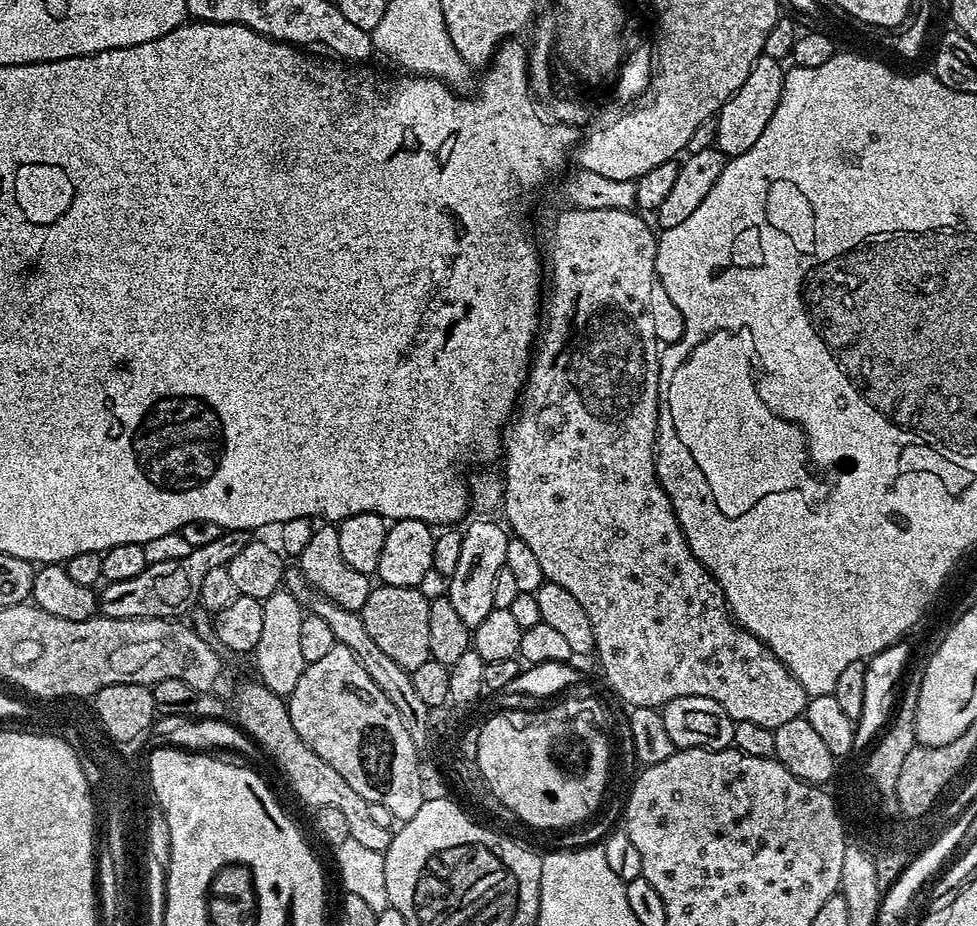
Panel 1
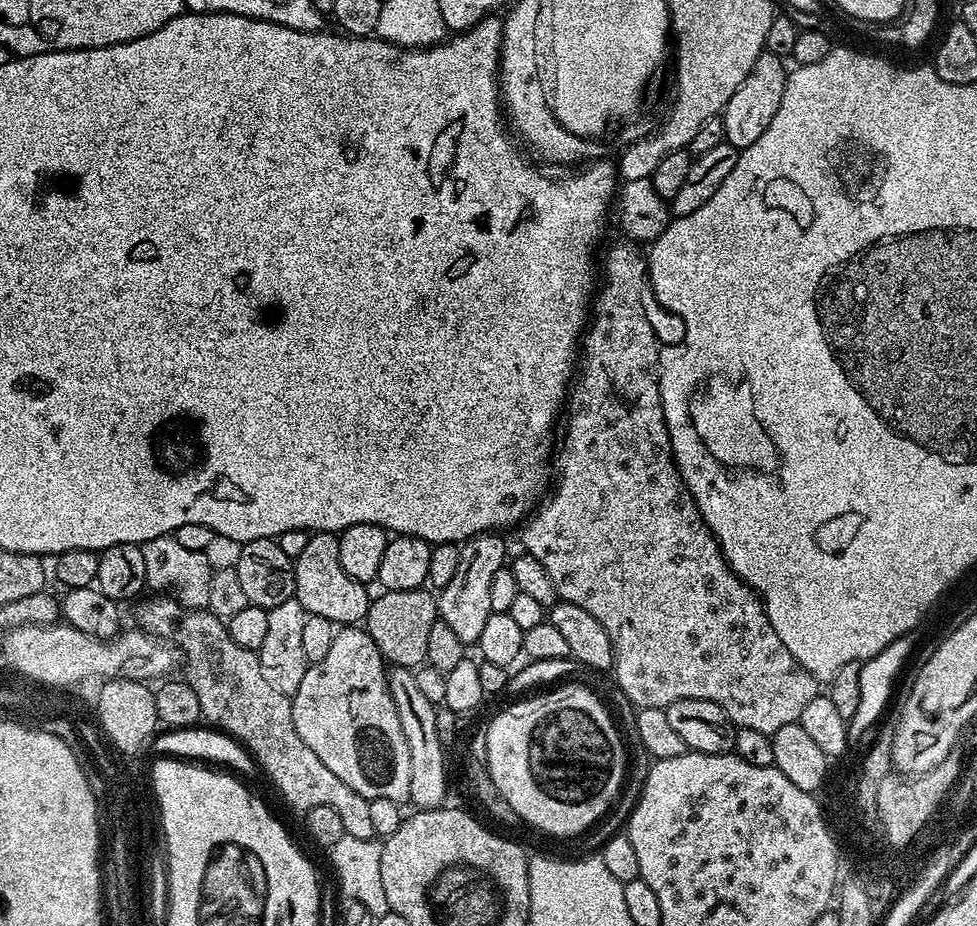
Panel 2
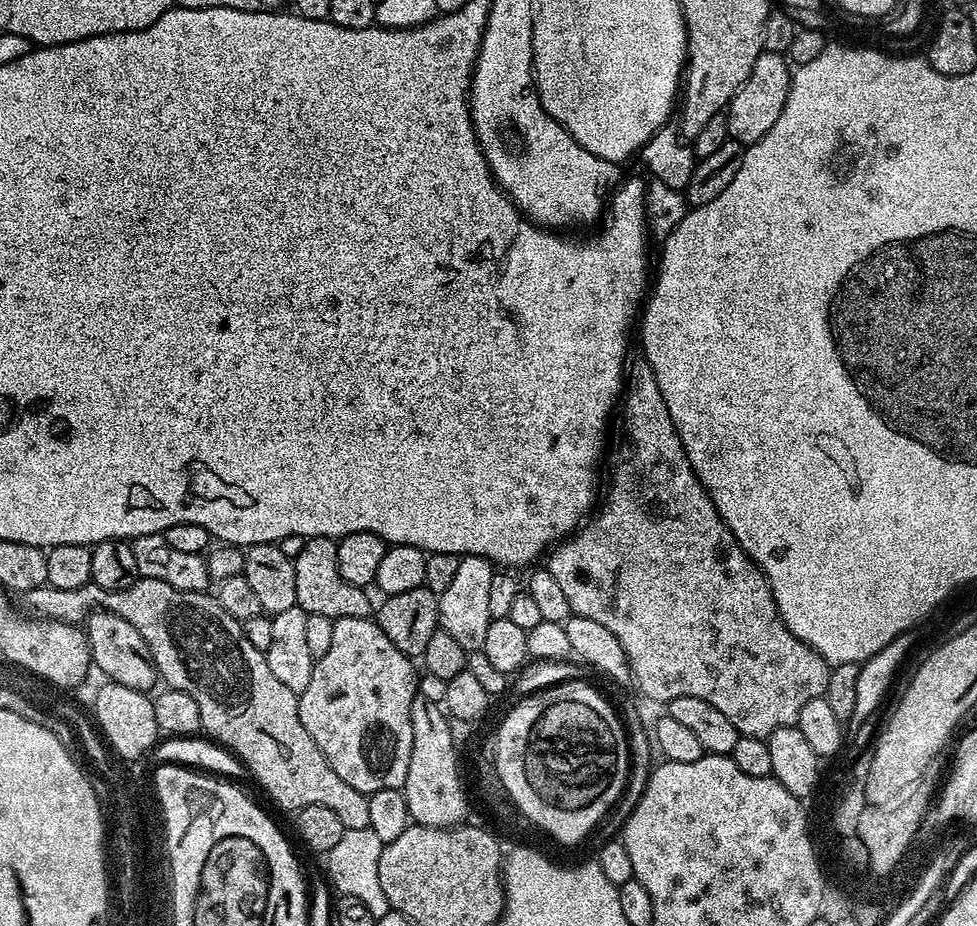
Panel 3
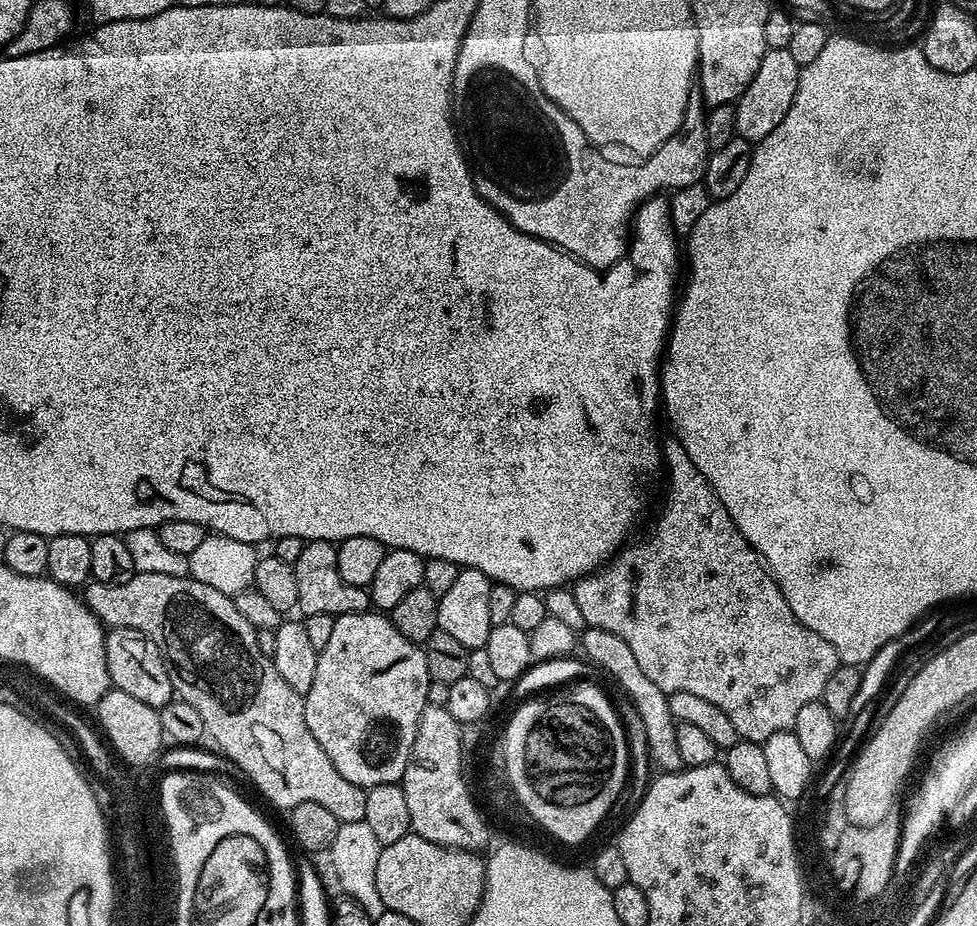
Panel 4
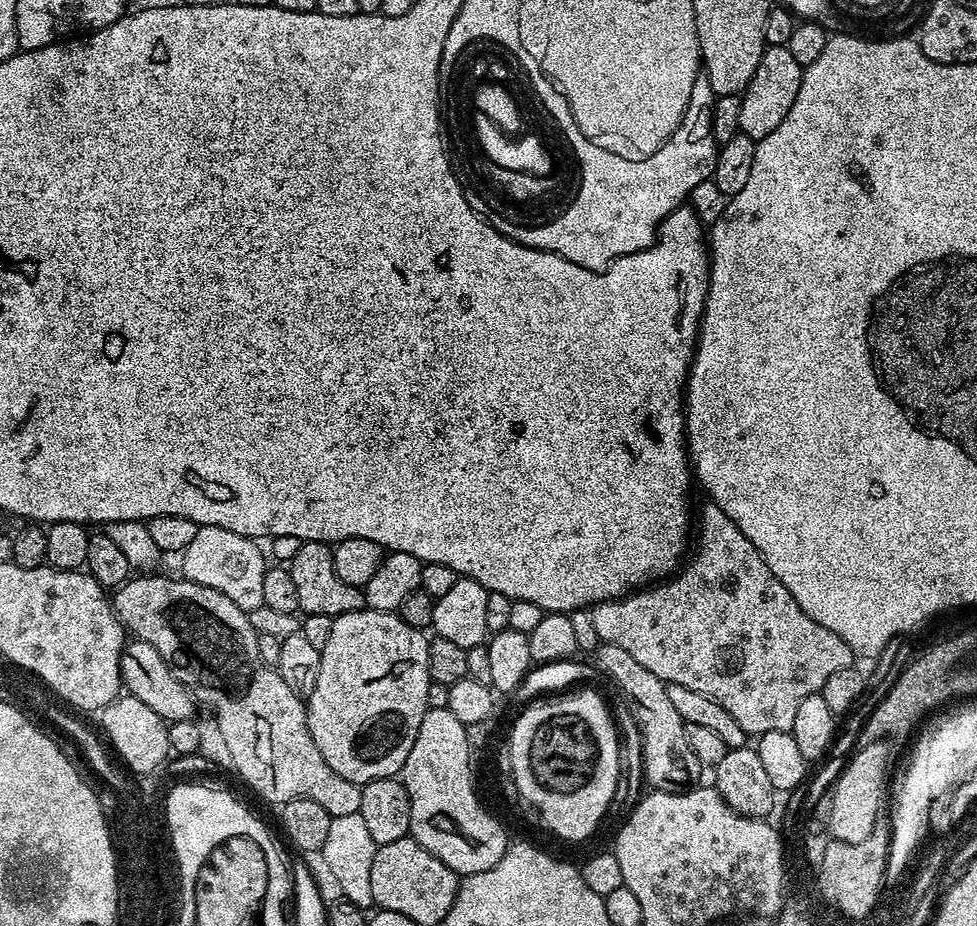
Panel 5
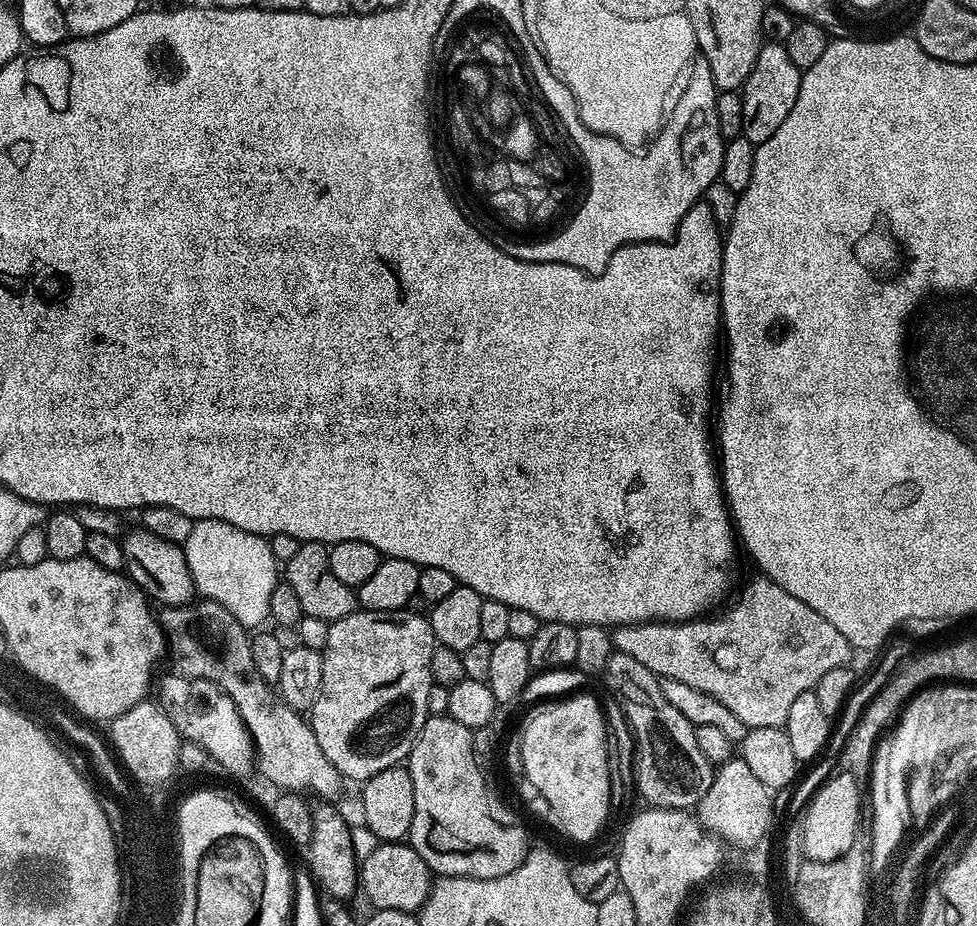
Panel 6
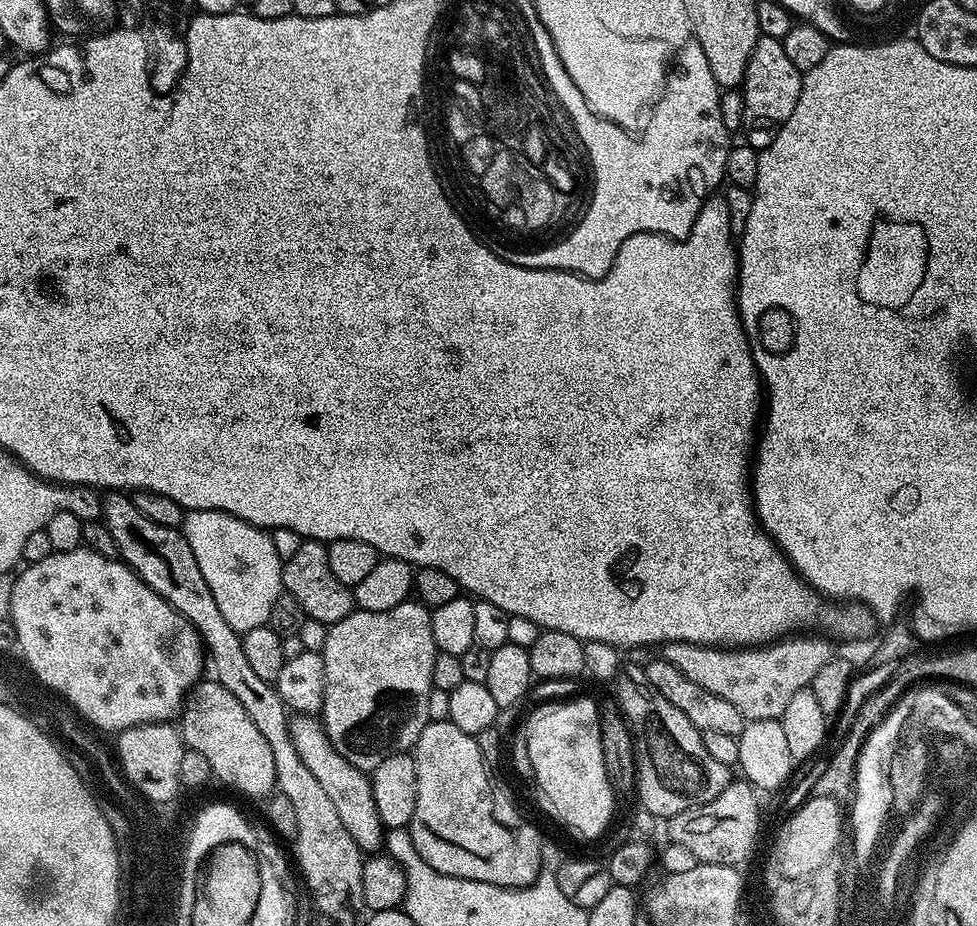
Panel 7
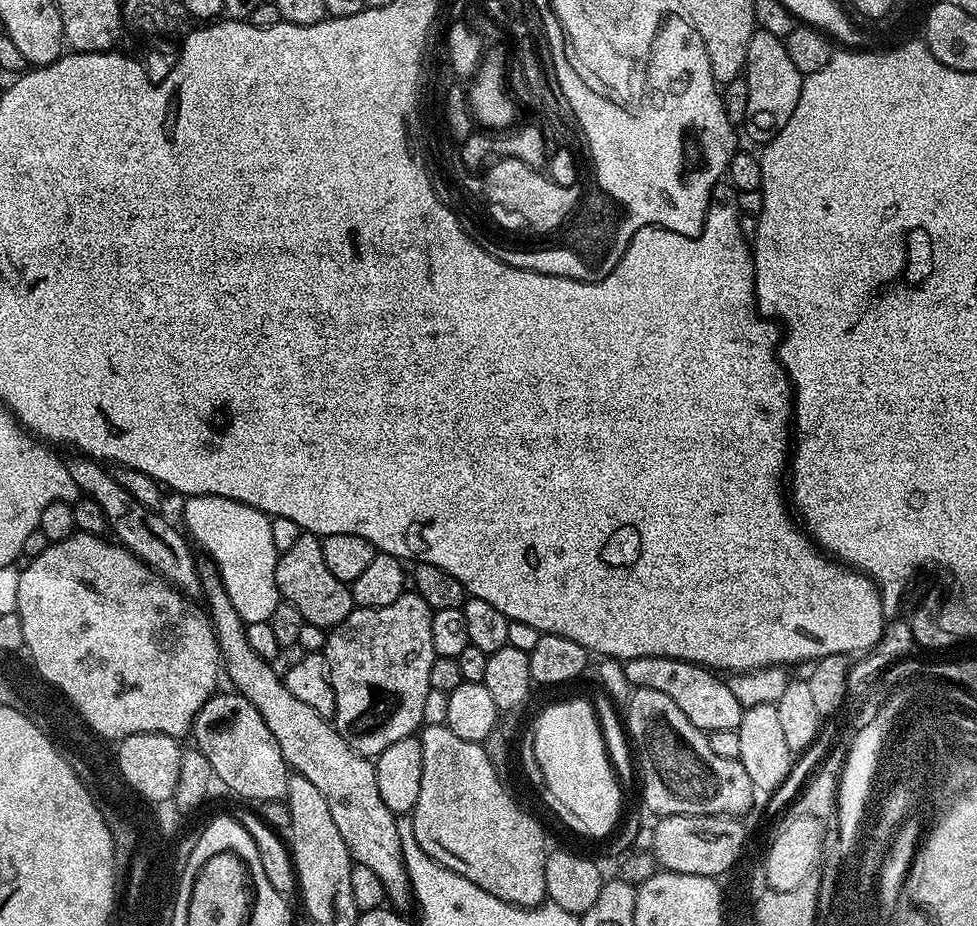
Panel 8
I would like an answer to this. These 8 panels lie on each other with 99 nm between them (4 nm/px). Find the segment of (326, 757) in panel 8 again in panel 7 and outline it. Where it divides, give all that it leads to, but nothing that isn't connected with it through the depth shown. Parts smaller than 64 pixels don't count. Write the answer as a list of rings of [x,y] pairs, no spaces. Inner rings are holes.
[[[296,714],[291,717],[288,730],[292,735],[294,750],[298,750],[298,758],[306,762],[310,774],[318,778],[322,790],[334,802],[334,810],[338,810],[338,818],[342,818],[342,826],[350,830],[350,838],[358,842],[361,850],[376,850],[385,843],[386,827],[380,820],[372,794],[372,782],[369,773],[365,769],[354,766],[334,750],[330,738],[324,733],[324,725],[316,716]]]

